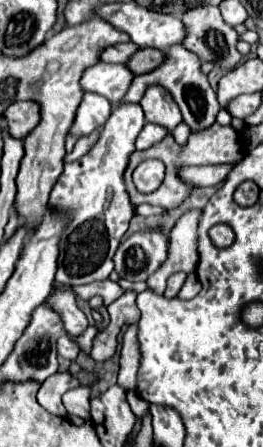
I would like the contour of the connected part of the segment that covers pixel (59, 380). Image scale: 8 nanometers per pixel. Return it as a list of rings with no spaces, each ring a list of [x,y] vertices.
[[[55,373],[51,377],[47,377],[37,393],[37,401],[39,405],[43,405],[49,413],[65,417],[65,407],[61,403],[61,397],[65,391],[75,389],[77,387],[77,379],[73,379],[69,373]]]

